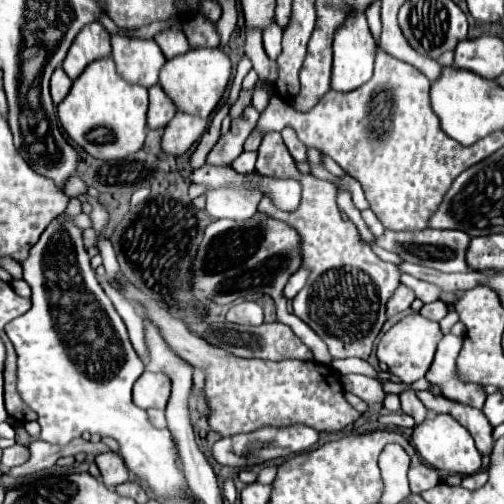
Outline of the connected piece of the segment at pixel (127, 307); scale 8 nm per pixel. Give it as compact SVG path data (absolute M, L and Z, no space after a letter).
M99 276L99 284L103 286L105 294L109 296L109 300L113 302L115 310L119 312L119 316L123 318L127 330L129 330L129 338L131 338L131 344L135 348L135 352L139 356L143 356L147 352L147 346L145 346L145 324L143 324L143 318L137 314L137 310L133 308L133 304L113 286L107 282L107 278Z

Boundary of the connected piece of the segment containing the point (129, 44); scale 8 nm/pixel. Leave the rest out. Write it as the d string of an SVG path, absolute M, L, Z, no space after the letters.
M119 34L111 35L113 60L117 70L127 82L151 88L159 84L159 70L165 64L165 54L155 40L137 40L125 38Z

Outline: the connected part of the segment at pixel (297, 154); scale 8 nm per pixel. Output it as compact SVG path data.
M285 128L281 134L283 134L283 140L285 140L291 156L297 162L307 162L307 146L297 138L297 134L293 134L293 128Z

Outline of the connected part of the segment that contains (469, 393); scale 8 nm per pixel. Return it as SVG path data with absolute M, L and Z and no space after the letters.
M453 334L444 335L437 346L435 360L425 378L437 384L445 398L469 404L473 408L483 408L487 396L483 388L473 382L463 382L457 376L457 356L461 352L461 346L463 338Z

